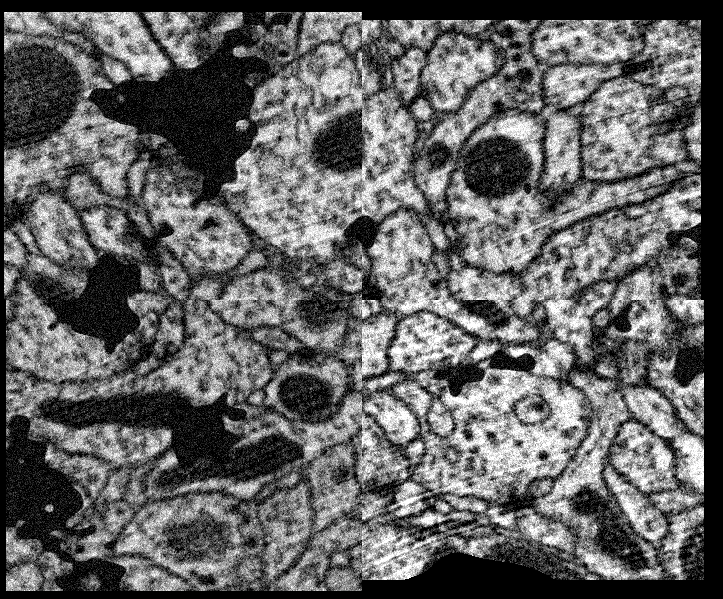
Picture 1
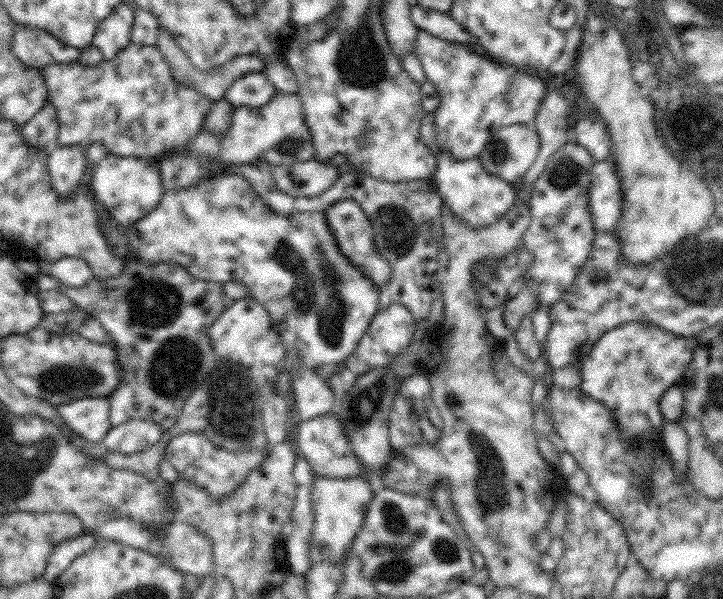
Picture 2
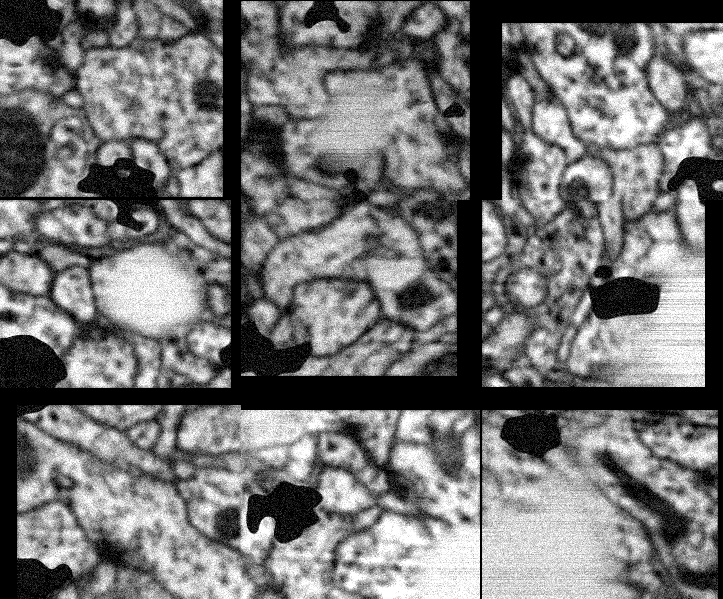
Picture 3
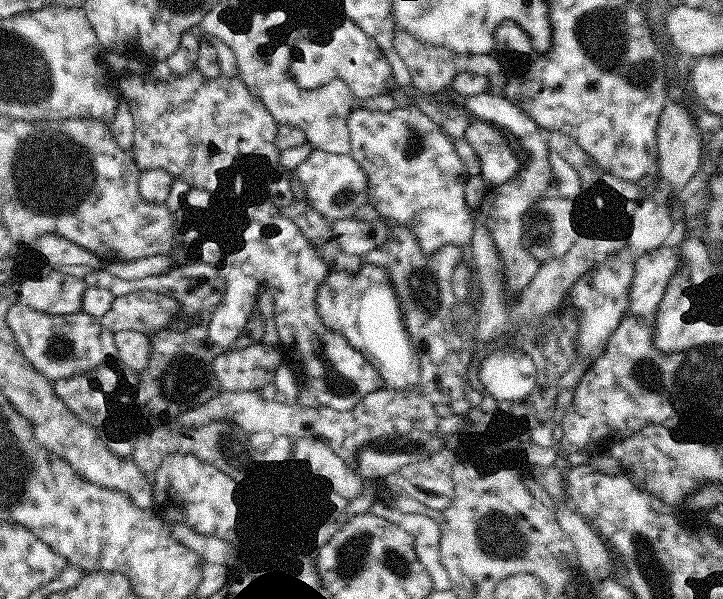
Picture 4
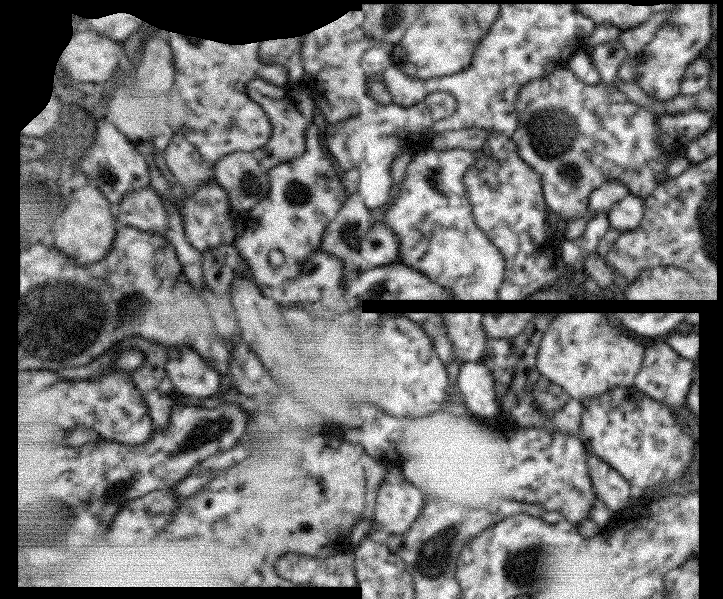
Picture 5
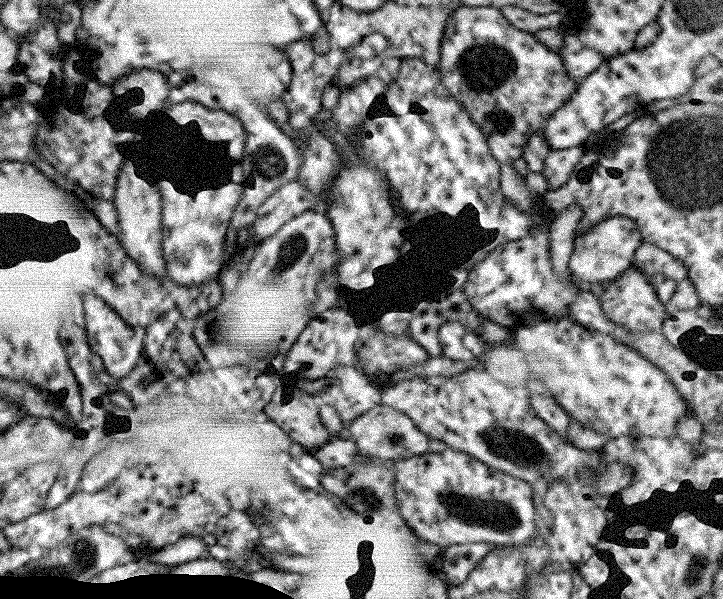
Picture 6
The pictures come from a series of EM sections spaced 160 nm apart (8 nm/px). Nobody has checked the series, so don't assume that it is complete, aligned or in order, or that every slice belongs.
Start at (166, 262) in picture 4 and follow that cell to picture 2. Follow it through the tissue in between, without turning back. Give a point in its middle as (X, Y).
(76, 272)

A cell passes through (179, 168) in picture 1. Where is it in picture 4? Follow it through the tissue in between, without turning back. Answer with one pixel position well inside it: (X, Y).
(144, 311)

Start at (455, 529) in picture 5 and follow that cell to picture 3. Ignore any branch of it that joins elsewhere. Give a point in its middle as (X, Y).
(302, 564)

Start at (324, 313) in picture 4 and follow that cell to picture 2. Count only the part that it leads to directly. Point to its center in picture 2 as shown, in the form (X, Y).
(352, 229)

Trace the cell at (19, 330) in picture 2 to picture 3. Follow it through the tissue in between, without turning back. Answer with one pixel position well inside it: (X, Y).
(28, 274)

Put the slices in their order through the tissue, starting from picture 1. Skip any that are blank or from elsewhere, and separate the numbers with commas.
1, 6, 5, 3, 4, 2

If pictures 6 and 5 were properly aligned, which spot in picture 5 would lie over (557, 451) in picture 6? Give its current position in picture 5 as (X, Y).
(614, 509)

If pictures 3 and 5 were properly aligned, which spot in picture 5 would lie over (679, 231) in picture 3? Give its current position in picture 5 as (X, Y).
(126, 259)

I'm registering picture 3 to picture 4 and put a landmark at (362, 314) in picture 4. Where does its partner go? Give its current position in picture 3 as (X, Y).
(354, 251)

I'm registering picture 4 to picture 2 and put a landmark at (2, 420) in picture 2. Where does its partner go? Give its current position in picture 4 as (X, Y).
(3, 396)

